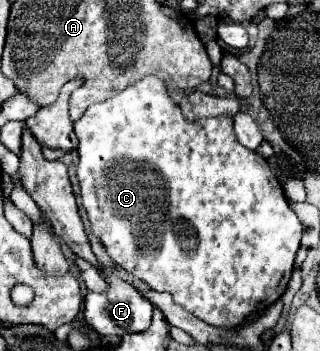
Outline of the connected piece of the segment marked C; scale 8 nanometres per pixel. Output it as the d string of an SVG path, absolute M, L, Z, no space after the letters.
M146 76L140 82L128 86L120 94L92 104L86 114L74 124L74 134L78 138L78 182L82 190L82 206L86 208L88 220L92 224L92 232L100 238L104 244L108 256L126 272L130 272L134 278L144 282L156 292L170 292L174 296L174 302L198 316L200 320L206 320L212 326L218 328L236 328L244 322L246 316L256 312L258 308L264 310L272 306L286 290L286 284L290 280L290 274L294 270L294 256L300 248L300 238L304 234L304 226L290 210L284 190L275 173L270 170L268 162L248 148L244 148L234 134L234 122L232 118L218 116L218 118L202 118L196 122L188 122L178 102L172 98L172 94L166 90L162 80L156 76Z

